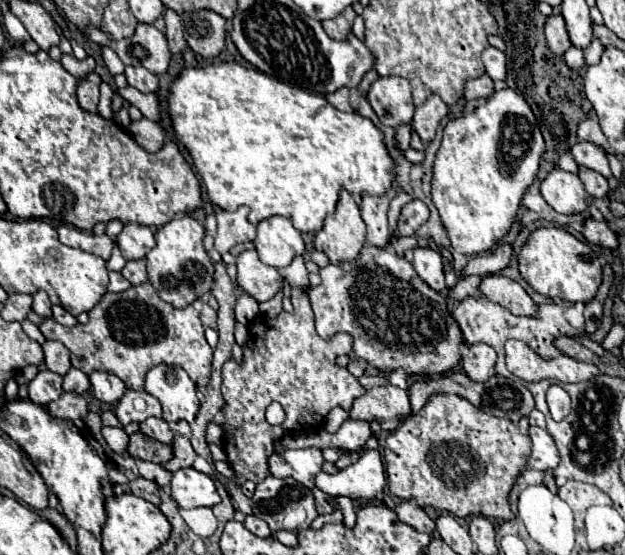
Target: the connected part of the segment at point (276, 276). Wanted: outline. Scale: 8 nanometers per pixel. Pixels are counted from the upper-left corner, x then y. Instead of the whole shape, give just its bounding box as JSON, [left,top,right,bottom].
[236,249,284,303]

